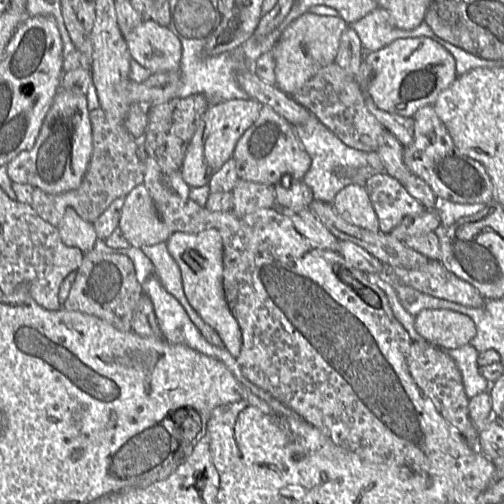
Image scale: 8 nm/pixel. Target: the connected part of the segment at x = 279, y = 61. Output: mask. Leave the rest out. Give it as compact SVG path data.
M309 11L292 21L272 49L276 86L284 93L294 95L320 69L334 62L341 34L347 26L340 16L322 16Z

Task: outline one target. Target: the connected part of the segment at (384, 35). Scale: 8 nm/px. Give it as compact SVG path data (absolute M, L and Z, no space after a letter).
M380 6L365 15L363 18L350 24L349 26L351 26L358 34L365 53L378 51L379 49L389 45L398 38L407 38L415 36L428 37L438 43L438 37L433 33L431 28L425 22L422 21L419 26L412 30L402 30L396 28L390 23L390 16L387 10Z

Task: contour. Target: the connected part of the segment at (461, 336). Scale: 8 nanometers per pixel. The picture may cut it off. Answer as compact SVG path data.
M445 309L421 310L415 315L414 327L422 339L443 350L469 344L476 335L470 317Z

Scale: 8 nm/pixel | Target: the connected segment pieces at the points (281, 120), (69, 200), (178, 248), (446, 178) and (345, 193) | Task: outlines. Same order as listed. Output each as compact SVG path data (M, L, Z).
M267 105L262 106L257 120L238 140L232 159L239 180L271 186L280 184L286 174L292 177L291 182L302 180L311 166L311 158L301 144L294 125Z
M101 107L90 111L89 118L93 150L81 185L60 194L49 194L35 189L32 195L32 208L42 219L55 227L58 227L68 209L73 209L82 219L93 223L114 200L125 197L144 181L141 140L135 140L126 130L111 123Z
M216 229L199 234L176 232L166 241L171 256L179 265L183 290L189 305L218 334L222 345L237 357L242 347L239 324L232 314L223 288L223 241Z
M433 105L418 109L411 143L403 147L403 162L408 170L425 181L439 200L459 204L488 204L494 200L494 187L485 167L462 154L454 145Z
M363 184L344 187L335 196L333 206L346 221L370 231L378 231L379 221Z

